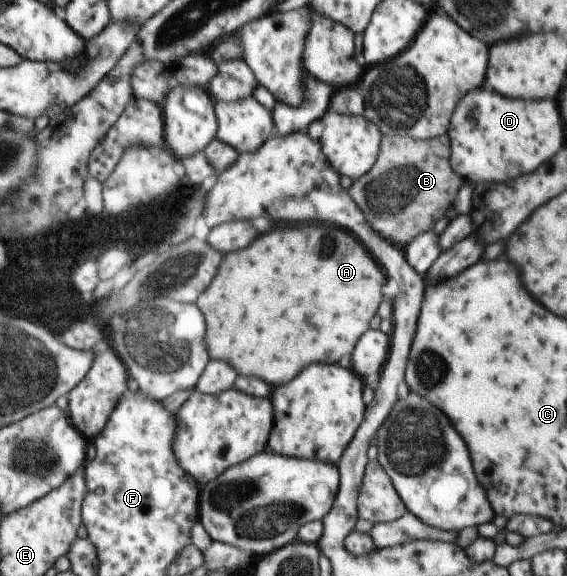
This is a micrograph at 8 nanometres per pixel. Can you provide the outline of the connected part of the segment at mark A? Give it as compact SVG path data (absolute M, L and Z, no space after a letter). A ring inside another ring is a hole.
M327 223L276 227L268 235L264 233L254 239L246 249L228 253L221 261L206 292L195 302L205 318L209 359L228 362L236 374L255 376L276 386L292 381L314 361L338 364L343 355L352 353L358 337L377 314L384 299L382 287L388 280L354 235L342 228L332 229Z

